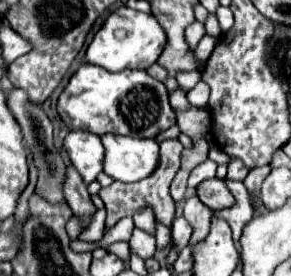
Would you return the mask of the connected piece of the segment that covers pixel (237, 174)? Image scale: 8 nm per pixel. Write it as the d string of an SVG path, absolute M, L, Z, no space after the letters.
M229 158L229 164L227 164L227 176L229 178L233 178L233 180L245 180L245 176L247 176L247 168L245 168L245 164L241 162L241 160L237 160L237 158Z

